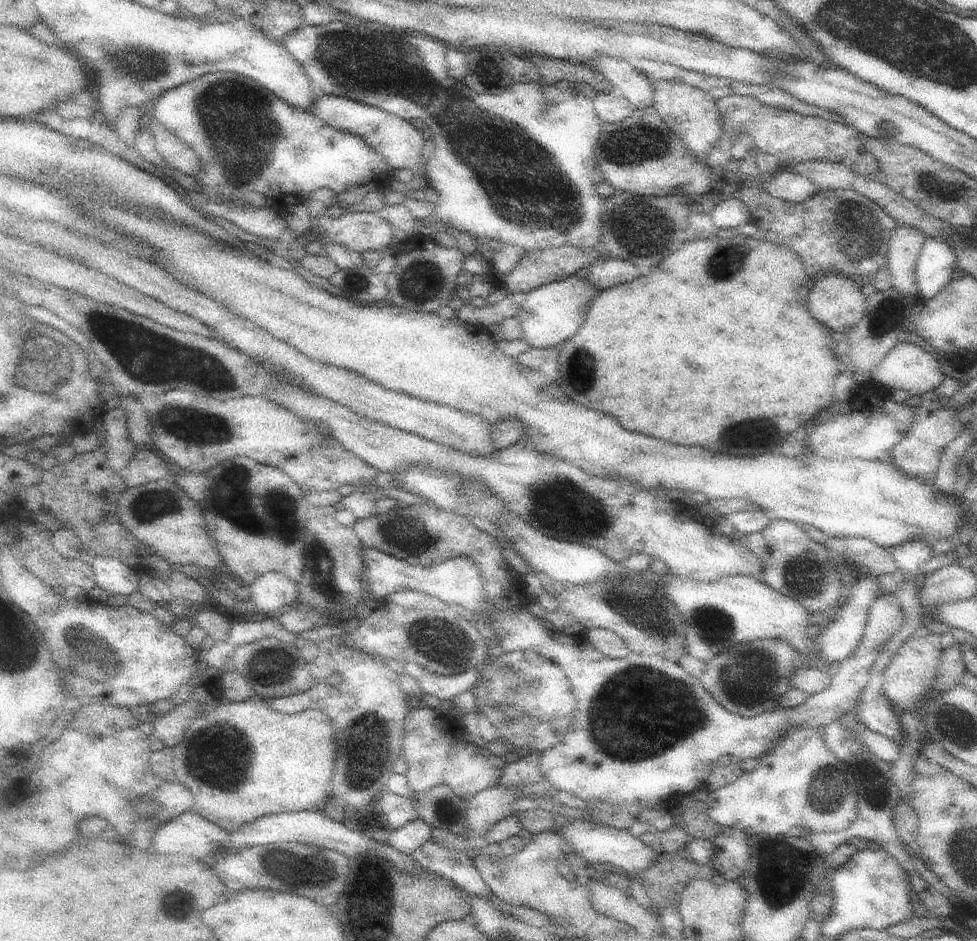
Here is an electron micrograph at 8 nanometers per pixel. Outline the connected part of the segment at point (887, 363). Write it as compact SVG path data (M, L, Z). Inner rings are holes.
M897 342L871 374L883 386L906 390L922 398L936 390L945 378L937 357L912 342Z

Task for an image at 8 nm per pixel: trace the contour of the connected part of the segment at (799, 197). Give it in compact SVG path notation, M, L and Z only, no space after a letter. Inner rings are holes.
M789 168L784 171L778 170L772 176L765 177L761 185L772 196L793 203L804 202L820 190L813 180Z

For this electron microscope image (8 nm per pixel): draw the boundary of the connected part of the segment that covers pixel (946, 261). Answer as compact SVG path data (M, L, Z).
M928 237L920 253L915 275L920 297L936 296L951 280L957 267L957 254L944 239Z

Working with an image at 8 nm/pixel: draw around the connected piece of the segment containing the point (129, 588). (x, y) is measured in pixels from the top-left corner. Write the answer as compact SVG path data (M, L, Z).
M100 555L87 559L95 574L95 584L100 588L126 596L139 592L138 583L142 577L121 560Z

